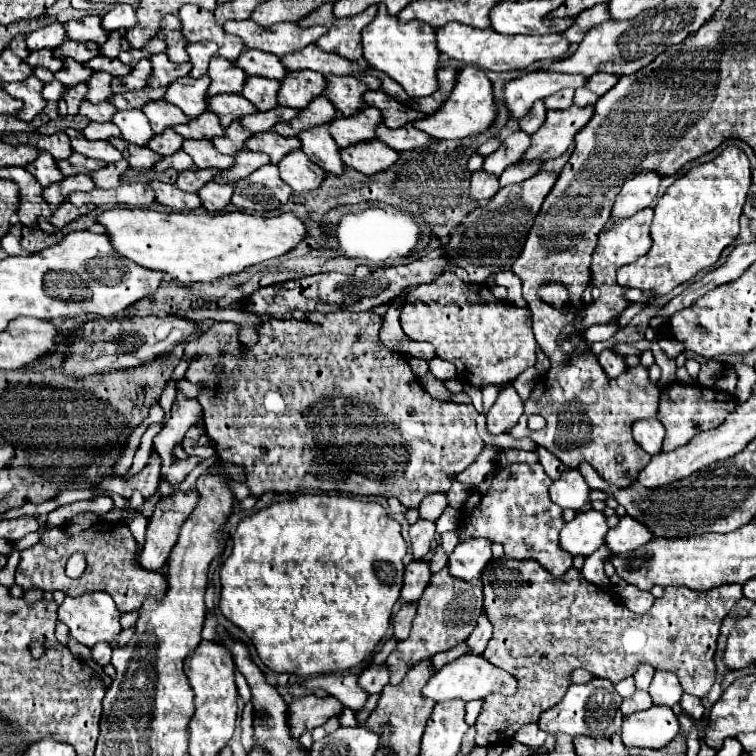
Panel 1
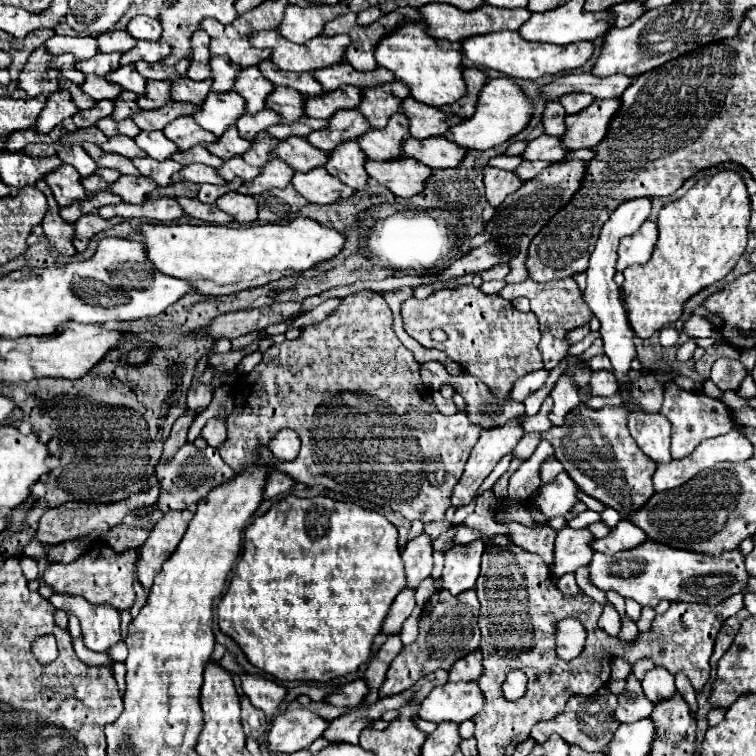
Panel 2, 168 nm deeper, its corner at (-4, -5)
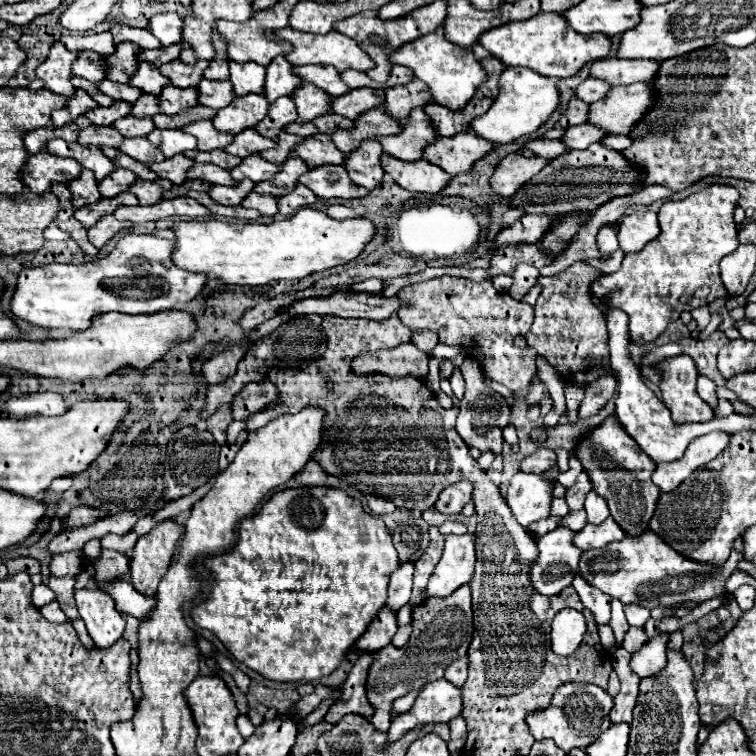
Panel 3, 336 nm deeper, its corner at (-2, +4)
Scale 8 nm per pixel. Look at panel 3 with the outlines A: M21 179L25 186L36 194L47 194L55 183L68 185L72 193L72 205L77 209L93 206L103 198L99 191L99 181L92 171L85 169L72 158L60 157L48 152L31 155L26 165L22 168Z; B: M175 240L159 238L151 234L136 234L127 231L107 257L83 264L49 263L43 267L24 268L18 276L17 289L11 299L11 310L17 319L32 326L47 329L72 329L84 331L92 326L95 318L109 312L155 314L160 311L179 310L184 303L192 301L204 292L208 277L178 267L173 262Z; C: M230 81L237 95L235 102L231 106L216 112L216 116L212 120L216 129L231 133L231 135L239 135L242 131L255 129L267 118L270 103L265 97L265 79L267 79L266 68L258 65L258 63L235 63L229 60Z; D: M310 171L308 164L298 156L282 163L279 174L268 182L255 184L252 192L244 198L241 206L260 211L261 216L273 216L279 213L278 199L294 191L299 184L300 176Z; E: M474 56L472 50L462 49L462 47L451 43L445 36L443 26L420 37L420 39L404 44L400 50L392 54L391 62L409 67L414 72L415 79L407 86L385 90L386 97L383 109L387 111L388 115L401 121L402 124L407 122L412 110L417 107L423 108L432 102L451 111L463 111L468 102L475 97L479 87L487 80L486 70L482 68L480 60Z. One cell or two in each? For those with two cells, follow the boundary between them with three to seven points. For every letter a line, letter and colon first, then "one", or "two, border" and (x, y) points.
A: two, border (83, 168), (79, 176), (68, 185)
B: one
C: two, border (264, 95), (250, 93), (237, 96)
D: two, border (253, 189), (261, 194), (271, 194), (278, 197)
E: two, border (415, 78), (419, 78), (427, 84), (433, 101)

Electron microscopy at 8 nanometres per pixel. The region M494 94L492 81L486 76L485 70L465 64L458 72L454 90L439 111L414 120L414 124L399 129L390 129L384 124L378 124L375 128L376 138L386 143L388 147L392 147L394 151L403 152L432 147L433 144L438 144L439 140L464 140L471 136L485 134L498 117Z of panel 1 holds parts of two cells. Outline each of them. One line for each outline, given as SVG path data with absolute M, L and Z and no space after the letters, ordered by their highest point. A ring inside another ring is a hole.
M465 64L459 70L454 90L449 99L442 104L442 108L432 115L414 120L413 126L438 140L464 140L471 136L485 134L498 117L494 94L492 81L486 76L485 70L475 65Z
M378 124L375 134L379 141L383 141L388 147L392 147L394 151L398 152L432 147L433 144L439 142L435 137L418 130L413 124L399 129L390 129L384 124Z

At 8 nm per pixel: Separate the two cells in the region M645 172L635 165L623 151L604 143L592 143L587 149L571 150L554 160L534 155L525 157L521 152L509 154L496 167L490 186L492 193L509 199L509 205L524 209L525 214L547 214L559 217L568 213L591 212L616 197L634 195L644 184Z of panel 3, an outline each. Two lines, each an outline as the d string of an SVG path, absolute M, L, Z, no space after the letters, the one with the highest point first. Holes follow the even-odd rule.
M592 143L587 149L571 150L551 160L543 171L534 175L520 187L509 205L524 209L525 214L547 214L559 217L568 213L591 212L616 197L634 195L644 184L645 172L635 165L623 151L612 149L604 143Z
M521 152L509 154L502 159L499 166L496 167L492 177L490 177L490 186L492 193L501 199L512 198L520 187L543 171L551 163L551 159L539 157L525 157Z

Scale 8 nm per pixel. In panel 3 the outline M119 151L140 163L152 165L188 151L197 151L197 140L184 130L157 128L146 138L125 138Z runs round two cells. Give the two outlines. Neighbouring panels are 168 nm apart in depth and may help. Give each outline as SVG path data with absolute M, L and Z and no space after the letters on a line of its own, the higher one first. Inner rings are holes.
M154 129L145 138L162 151L164 157L172 158L188 151L197 151L197 140L180 129Z
M137 137L134 139L125 138L120 145L119 151L128 155L129 158L136 159L145 165L152 163L164 162L162 151L159 151L155 145L152 145L145 137Z

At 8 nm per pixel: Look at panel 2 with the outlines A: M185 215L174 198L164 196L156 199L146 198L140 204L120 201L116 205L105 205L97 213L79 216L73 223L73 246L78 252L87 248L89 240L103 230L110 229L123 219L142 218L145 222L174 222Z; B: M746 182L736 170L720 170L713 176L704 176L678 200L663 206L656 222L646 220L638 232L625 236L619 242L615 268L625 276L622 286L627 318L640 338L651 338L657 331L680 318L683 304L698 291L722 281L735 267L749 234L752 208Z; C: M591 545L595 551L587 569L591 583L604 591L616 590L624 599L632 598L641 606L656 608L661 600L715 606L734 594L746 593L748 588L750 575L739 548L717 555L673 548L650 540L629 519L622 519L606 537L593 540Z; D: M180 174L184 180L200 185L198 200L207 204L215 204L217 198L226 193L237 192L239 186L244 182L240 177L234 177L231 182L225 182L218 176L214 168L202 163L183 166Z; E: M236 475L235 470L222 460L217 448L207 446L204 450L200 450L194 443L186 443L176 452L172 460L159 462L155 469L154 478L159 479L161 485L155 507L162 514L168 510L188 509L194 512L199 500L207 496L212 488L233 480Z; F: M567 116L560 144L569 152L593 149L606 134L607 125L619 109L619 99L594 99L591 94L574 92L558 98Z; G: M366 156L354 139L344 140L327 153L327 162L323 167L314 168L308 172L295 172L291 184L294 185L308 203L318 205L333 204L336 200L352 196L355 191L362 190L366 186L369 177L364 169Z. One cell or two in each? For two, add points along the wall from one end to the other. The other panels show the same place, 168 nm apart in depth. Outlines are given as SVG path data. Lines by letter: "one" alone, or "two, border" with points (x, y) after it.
A: two, border (96, 213), (106, 218), (117, 216), (121, 220)
B: two, border (656, 222), (658, 234), (649, 258), (642, 264), (630, 264), (622, 271)
C: two, border (648, 539), (636, 547), (618, 551), (613, 555), (606, 555), (600, 551), (595, 552)
D: two, border (225, 183), (213, 184), (205, 182), (198, 184)
E: one
F: two, border (594, 99), (584, 109), (567, 114)
G: two, border (322, 167), (338, 178), (354, 191)

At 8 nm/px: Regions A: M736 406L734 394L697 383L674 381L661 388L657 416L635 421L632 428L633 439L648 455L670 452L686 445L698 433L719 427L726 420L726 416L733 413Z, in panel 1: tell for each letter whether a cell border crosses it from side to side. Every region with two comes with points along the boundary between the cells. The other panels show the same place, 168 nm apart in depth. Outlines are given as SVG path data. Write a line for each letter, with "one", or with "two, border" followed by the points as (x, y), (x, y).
A: two, border (656, 416), (664, 428), (664, 437), (660, 447), (661, 451)

